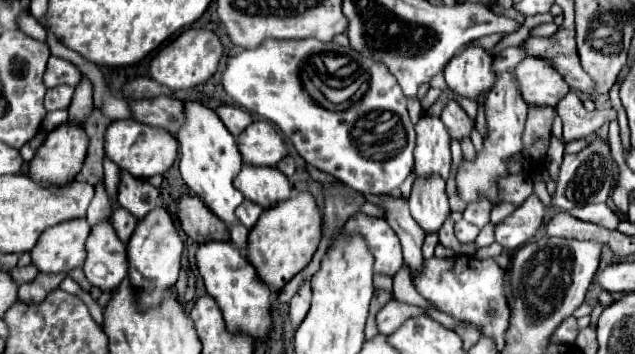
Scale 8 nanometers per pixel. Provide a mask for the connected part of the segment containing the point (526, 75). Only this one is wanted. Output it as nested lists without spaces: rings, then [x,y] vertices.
[[[528,58],[522,60],[514,70],[512,76],[520,86],[520,92],[530,106],[556,106],[568,92],[568,84],[560,78],[556,70],[546,60]]]

